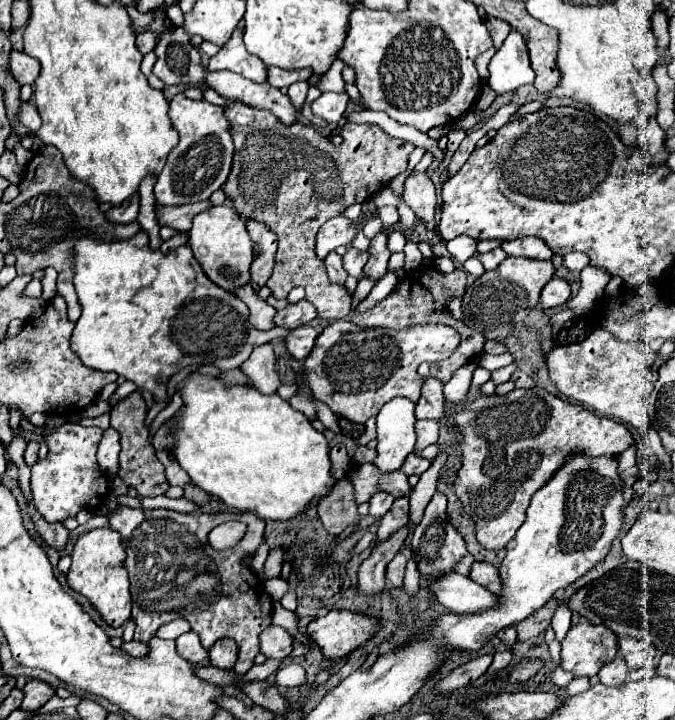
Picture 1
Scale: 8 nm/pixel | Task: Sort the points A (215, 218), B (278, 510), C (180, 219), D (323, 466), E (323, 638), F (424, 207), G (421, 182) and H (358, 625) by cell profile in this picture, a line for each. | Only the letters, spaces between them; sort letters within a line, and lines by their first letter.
A
B D
C
E H
F G

